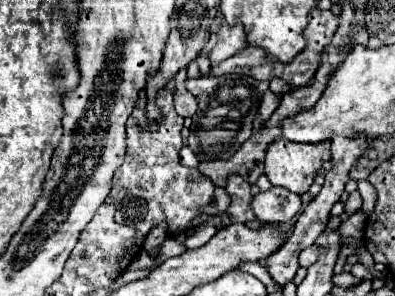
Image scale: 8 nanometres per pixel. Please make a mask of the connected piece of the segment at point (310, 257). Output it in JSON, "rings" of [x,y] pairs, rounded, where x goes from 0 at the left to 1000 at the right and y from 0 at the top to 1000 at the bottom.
{"rings":[[[780,831],[775,845],[765,845],[759,851],[759,872],[754,872],[754,885],[759,885],[759,899],[790,899],[805,872],[810,872],[810,858],[815,858],[815,838],[810,831]]]}

